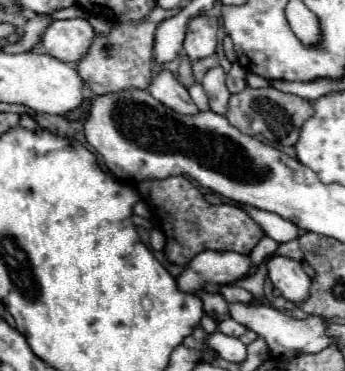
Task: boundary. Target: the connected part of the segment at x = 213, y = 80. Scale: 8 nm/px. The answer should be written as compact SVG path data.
M214 67L204 75L204 81L202 81L202 87L204 87L204 91L208 93L208 99L210 99L210 109L218 115L226 113L228 99L230 99L230 91L226 89L224 79L226 79L224 71L220 67Z

